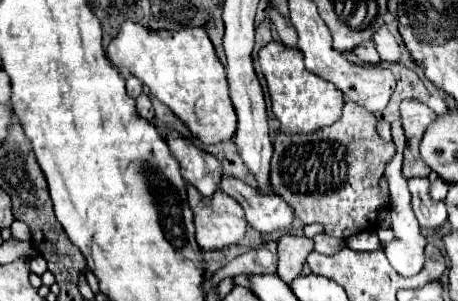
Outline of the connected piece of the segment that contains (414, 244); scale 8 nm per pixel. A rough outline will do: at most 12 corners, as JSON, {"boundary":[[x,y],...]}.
{"boundary":[[403,156],[385,168],[393,242],[383,246],[401,276],[423,268],[425,236],[401,174]]}

